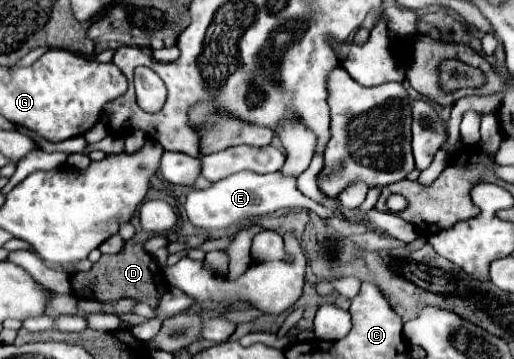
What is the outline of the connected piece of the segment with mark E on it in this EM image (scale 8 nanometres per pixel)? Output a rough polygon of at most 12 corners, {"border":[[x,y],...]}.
{"border":[[238,172],[186,196],[188,220],[222,230],[280,208],[337,217],[280,172]]}

